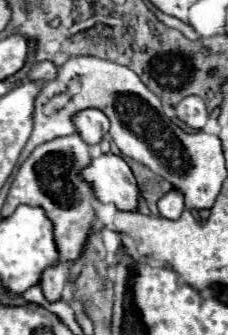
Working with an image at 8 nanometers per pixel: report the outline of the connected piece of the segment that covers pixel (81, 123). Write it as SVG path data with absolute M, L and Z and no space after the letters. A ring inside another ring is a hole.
M95 108L81 110L73 116L73 124L77 128L77 134L87 142L87 144L99 144L105 132L109 130L109 118Z

